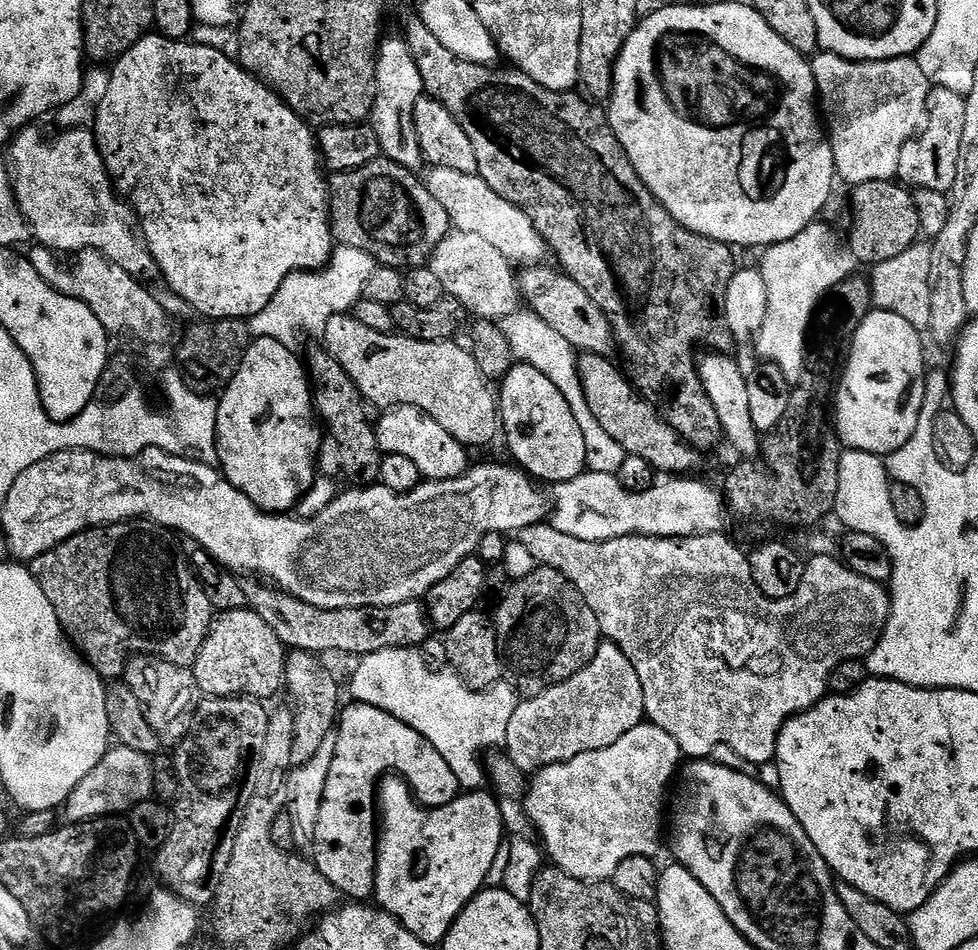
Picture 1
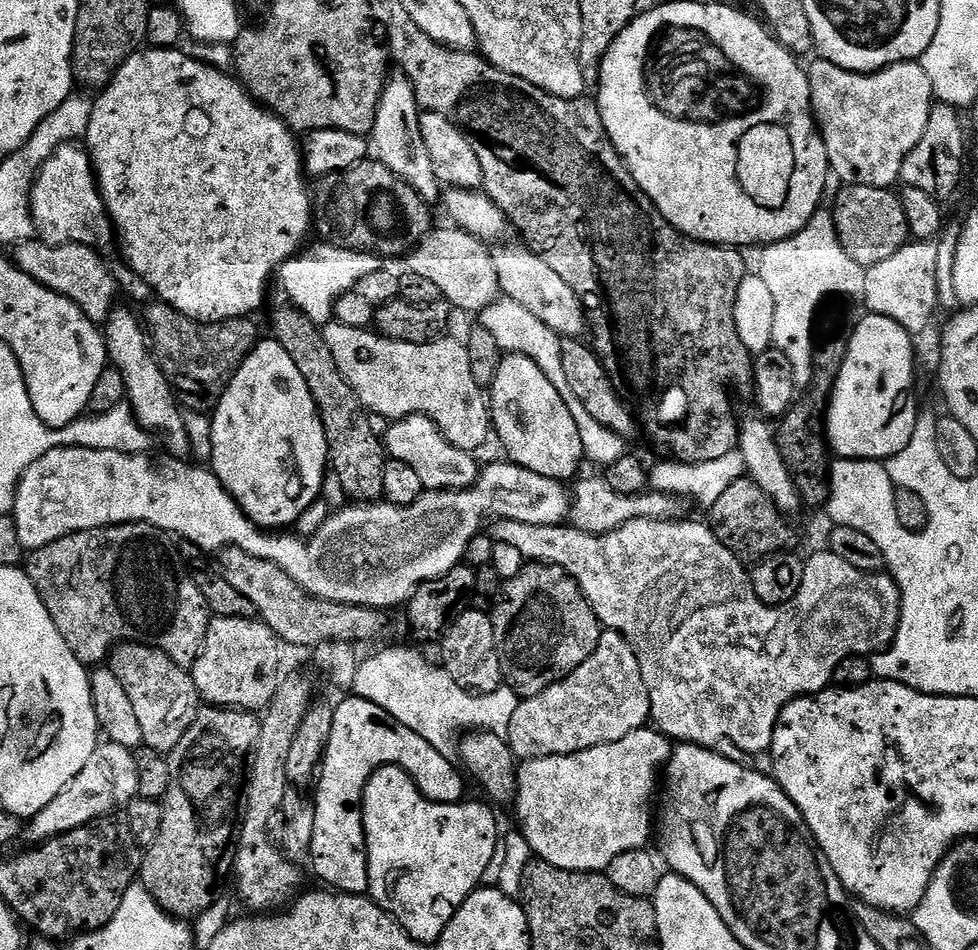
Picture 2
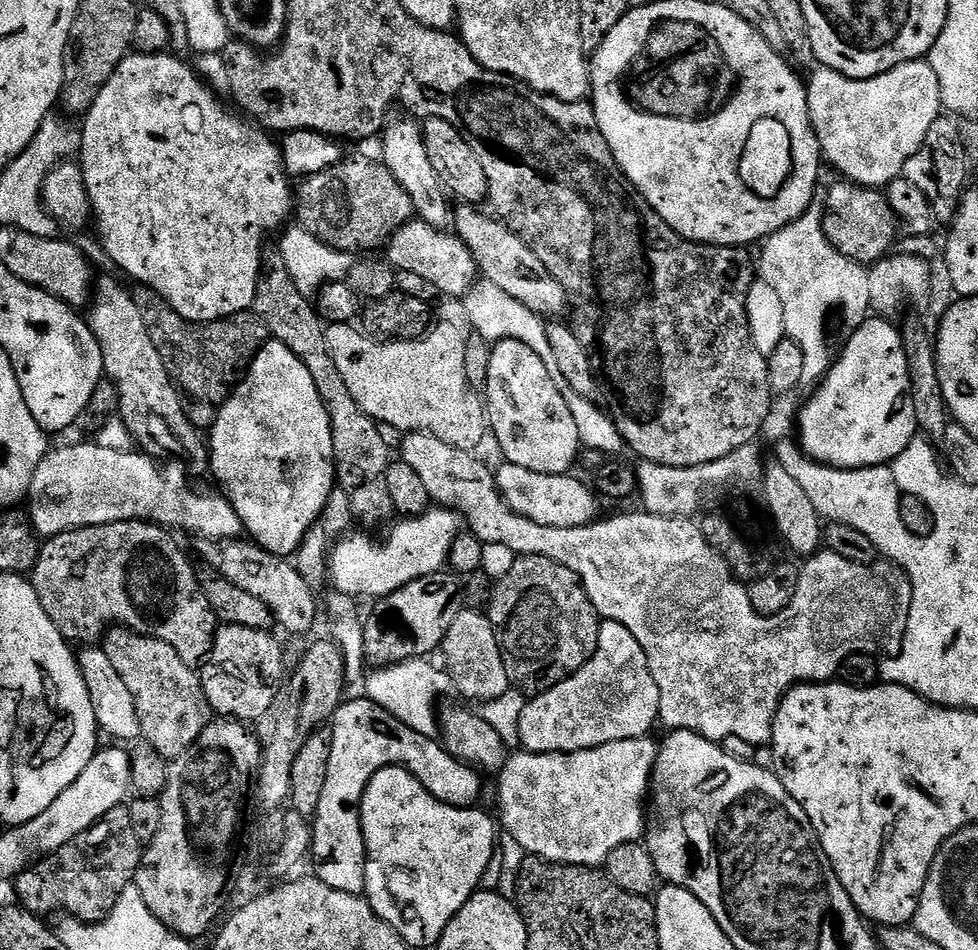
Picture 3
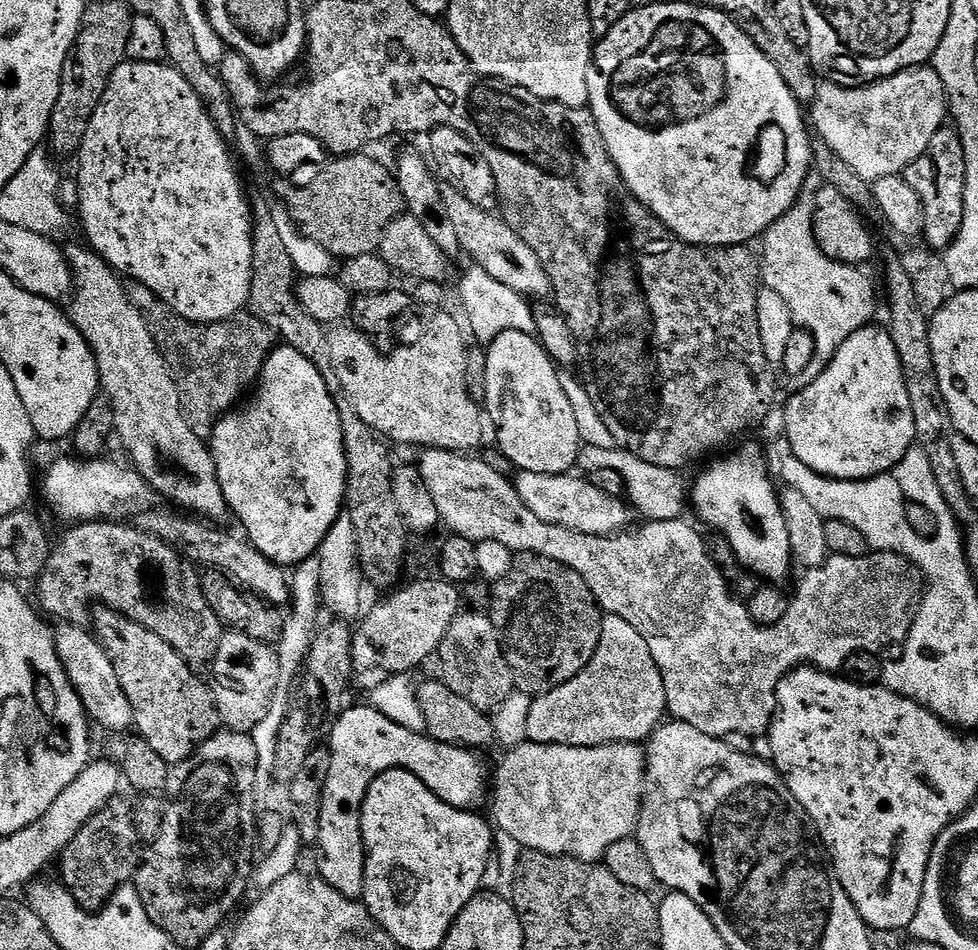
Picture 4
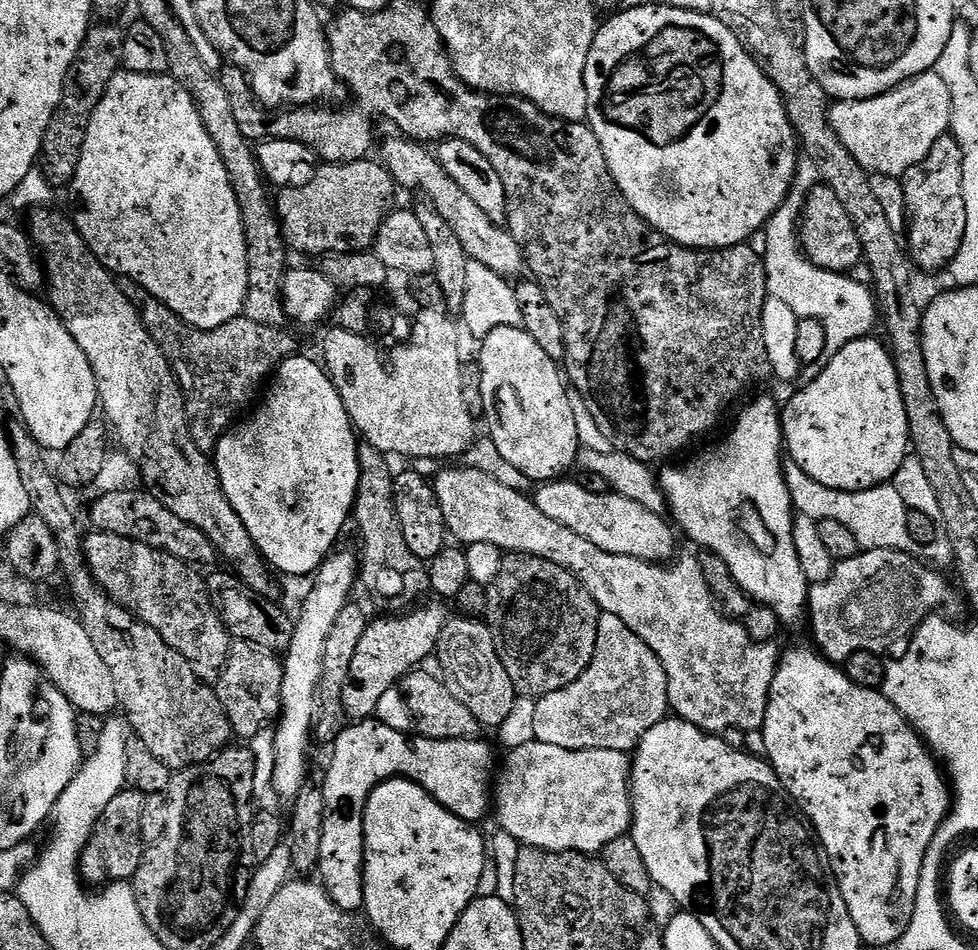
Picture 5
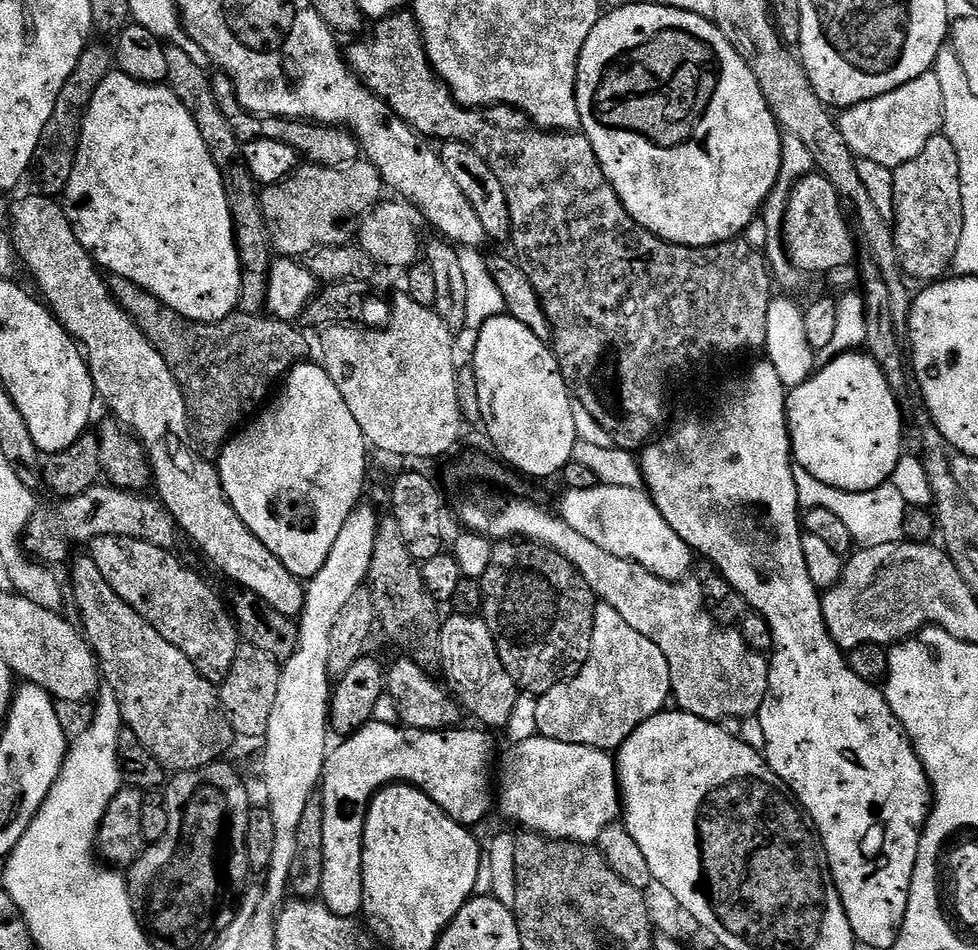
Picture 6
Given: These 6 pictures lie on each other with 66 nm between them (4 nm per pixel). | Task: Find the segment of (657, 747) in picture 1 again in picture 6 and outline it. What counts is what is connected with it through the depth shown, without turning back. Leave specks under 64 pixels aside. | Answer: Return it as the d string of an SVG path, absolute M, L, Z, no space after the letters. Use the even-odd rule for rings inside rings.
M537 735L534 738L530 738L526 742L522 742L521 744L512 744L509 747L509 752L502 756L502 764L504 760L504 773L499 773L498 776L498 808L501 808L502 811L505 812L506 815L509 816L510 819L513 820L516 824L521 824L521 829L530 831L530 832L539 832L541 836L548 836L552 840L573 840L575 844L591 844L595 845L597 841L600 839L600 835L602 834L602 830L606 830L606 826L610 826L611 824L617 823L621 819L622 816L622 801L620 799L620 777L616 775L616 761L614 759L613 753L611 751L602 749L602 748L591 748L590 746L578 746L577 744L571 744L570 742L558 742L557 740L551 740L550 738L546 738L542 735Z

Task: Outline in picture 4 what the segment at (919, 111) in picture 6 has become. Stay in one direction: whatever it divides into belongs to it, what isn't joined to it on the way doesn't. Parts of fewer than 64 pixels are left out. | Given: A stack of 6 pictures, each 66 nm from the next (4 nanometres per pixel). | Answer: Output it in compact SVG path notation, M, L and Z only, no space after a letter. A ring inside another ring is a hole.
M921 66L906 68L898 74L878 80L874 84L866 84L862 88L843 88L824 82L817 87L816 98L810 105L810 120L819 141L834 150L834 154L838 154L838 158L842 158L842 162L846 162L846 166L854 170L854 174L869 182L887 176L898 176L918 158L922 158L926 146L930 146L930 138L934 138L934 134L938 134L938 130L945 127L946 97L942 78L938 78L935 68Z

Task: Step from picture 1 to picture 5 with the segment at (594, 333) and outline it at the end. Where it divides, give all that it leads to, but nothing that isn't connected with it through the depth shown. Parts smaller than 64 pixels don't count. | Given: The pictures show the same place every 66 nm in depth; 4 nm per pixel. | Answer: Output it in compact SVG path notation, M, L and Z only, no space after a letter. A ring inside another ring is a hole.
M399 134L393 135L393 140L388 140L384 144L384 157L382 163L387 168L392 179L396 181L401 189L404 188L421 188L425 192L427 203L434 206L434 210L438 210L438 214L442 214L442 218L446 218L446 222L450 222L450 226L454 230L454 234L458 234L458 239L462 241L462 246L466 250L469 260L477 260L482 262L482 266L490 266L490 270L494 270L500 276L505 278L519 277L525 271L524 251L518 246L518 242L508 231L507 227L490 222L490 218L486 218L486 214L482 214L482 209L474 201L464 193L462 186L458 186L458 182L454 182L454 178L450 178L450 174L446 174L446 170L442 170L442 166L437 162L435 155L431 151L428 152L423 143L407 139Z

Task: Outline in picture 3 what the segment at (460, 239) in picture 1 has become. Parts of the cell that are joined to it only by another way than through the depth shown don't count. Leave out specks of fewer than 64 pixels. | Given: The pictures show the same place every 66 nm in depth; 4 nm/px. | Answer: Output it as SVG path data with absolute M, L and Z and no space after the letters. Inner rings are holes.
M414 218L399 228L386 245L387 263L397 272L418 274L438 286L441 297L467 297L478 283L478 267L470 250L460 241L459 236L448 230L441 230Z

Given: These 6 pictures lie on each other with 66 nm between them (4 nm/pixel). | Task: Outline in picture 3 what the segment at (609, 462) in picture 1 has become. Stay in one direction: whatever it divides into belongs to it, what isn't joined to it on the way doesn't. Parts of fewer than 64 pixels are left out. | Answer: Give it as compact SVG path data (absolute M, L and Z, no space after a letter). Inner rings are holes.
M487 282L477 283L476 287L468 293L463 304L465 310L468 311L468 320L472 323L471 331L475 335L489 342L502 340L522 342L526 346L530 346L530 350L534 350L534 354L538 354L538 358L542 358L542 362L546 362L546 370L550 370L550 378L554 378L554 386L558 386L562 398L566 398L566 406L570 406L570 414L574 414L574 423L578 426L580 443L585 449L603 452L608 458L615 457L620 454L620 451L622 453L625 451L626 445L622 434L618 434L618 426L607 411L601 405L599 408L599 403L596 400L582 398L582 394L578 394L568 385L562 370L558 370L554 353L550 347L550 338L546 338L548 324L540 315L534 310L522 306L522 302L518 302L518 298L510 298L510 294L506 294L506 290L498 290L498 286Z

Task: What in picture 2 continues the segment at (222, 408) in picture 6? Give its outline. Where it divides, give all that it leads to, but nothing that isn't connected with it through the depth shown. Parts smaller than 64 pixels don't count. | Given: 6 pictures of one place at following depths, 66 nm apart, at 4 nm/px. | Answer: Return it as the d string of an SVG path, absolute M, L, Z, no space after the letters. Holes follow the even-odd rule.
M152 302L145 308L148 309L142 313L142 320L146 325L146 335L154 359L160 363L164 375L174 381L177 389L184 388L185 394L192 399L188 404L189 409L187 408L189 413L211 413L220 400L220 395L228 389L238 366L242 366L242 362L258 342L255 319L241 318L203 324L175 312L163 302Z

